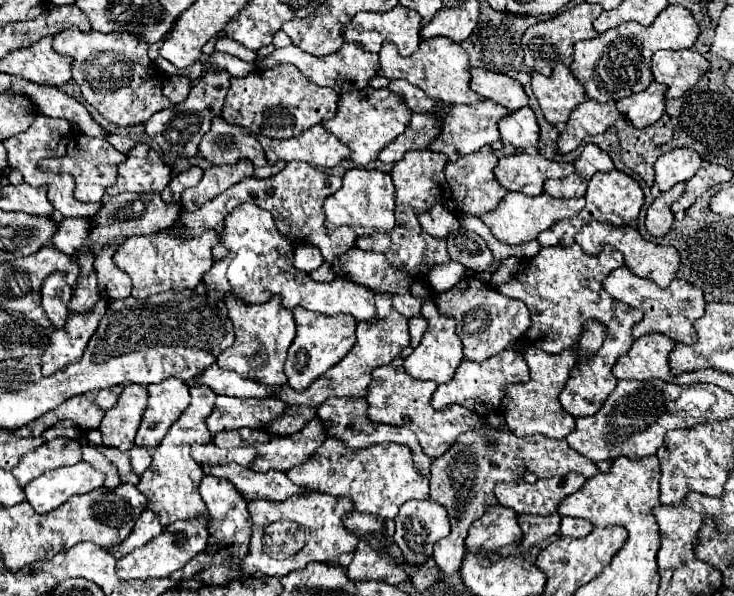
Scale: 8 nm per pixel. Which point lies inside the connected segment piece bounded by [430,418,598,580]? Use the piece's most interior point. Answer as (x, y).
(463, 479)

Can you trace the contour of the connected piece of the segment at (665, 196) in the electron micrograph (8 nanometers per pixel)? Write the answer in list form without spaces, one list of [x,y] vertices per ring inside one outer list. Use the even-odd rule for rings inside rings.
[[[676,184],[672,190],[660,192],[660,196],[652,202],[652,206],[646,212],[646,228],[648,228],[648,232],[652,236],[668,234],[668,230],[670,230],[670,226],[674,222],[674,214],[670,210],[670,206],[682,194],[684,194],[684,184]]]

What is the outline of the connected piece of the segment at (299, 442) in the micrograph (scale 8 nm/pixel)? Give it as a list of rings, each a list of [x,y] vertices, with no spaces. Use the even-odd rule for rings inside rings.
[[[314,418],[310,420],[302,430],[298,430],[294,436],[270,436],[268,432],[262,432],[260,428],[258,430],[252,430],[252,428],[238,428],[234,432],[218,432],[218,436],[214,436],[214,444],[220,446],[220,448],[236,448],[236,446],[254,446],[258,450],[256,458],[254,458],[254,464],[252,464],[252,470],[256,472],[268,472],[268,470],[282,470],[286,472],[288,468],[292,466],[298,466],[302,462],[306,462],[314,450],[326,440],[326,428],[322,428],[322,420]]]

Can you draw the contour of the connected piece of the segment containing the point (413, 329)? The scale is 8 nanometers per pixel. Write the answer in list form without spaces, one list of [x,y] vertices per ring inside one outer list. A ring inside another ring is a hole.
[[[414,316],[409,319],[409,332],[412,338],[412,346],[415,347],[420,343],[425,329],[427,328],[426,319],[422,316]]]

